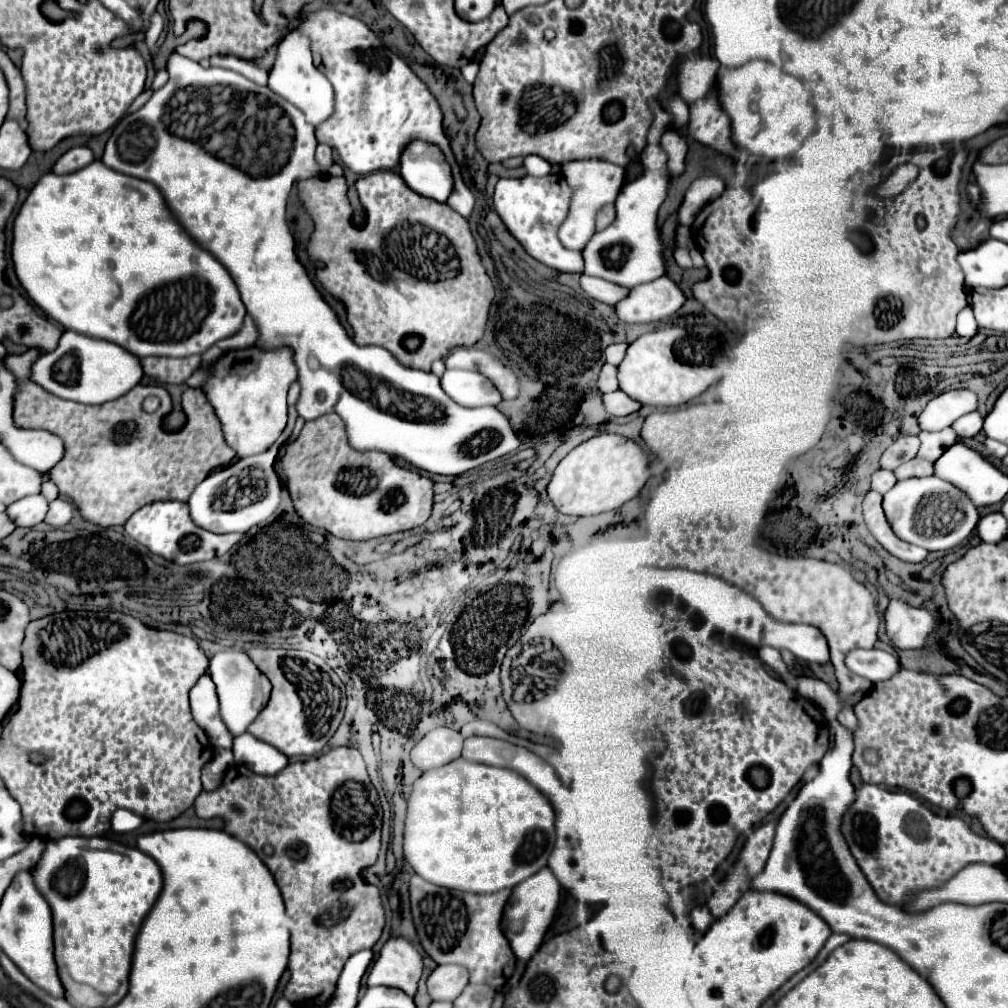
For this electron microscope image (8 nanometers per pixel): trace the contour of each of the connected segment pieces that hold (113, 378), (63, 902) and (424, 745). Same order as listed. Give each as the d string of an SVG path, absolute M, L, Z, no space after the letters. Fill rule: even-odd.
M65 331L55 351L43 353L35 365L31 379L45 387L49 393L57 397L65 397L71 401L81 401L85 405L99 405L103 401L117 399L125 395L131 387L135 387L143 377L141 361L135 359L129 351L111 341L83 337L75 331Z
M61 837L47 841L31 877L53 913L55 961L61 982L69 977L89 985L105 997L103 1007L117 1005L127 993L135 935L161 893L159 865L143 851L105 837Z
M437 727L429 731L413 749L411 749L411 761L417 769L427 771L435 769L439 765L445 765L461 755L463 737L459 731L453 731L449 727Z

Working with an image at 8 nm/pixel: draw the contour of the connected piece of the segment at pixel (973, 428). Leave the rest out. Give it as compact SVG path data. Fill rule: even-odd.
M971 411L961 415L951 427L959 437L975 437L983 427L983 417L977 411Z

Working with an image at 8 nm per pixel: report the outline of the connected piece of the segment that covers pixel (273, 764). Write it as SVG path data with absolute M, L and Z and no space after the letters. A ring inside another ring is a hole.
M248 732L231 739L231 747L235 761L249 765L259 775L275 775L289 763L281 751Z

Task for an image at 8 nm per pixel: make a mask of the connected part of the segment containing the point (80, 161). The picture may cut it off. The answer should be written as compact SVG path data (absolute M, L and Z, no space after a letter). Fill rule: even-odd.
M73 147L69 149L65 155L61 155L57 159L57 163L53 165L53 173L57 175L65 175L77 169L83 169L85 165L89 165L93 161L93 151L89 147Z

